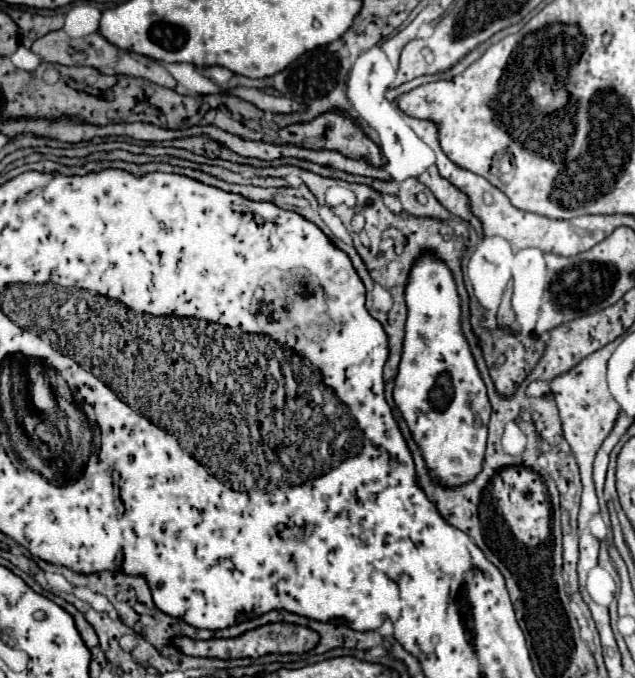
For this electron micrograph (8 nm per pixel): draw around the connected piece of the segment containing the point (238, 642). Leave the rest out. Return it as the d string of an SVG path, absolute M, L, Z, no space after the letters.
M268 623L246 631L232 639L208 639L208 641L194 641L190 637L174 637L172 647L176 647L184 655L194 657L220 657L220 659L236 659L236 657L260 657L266 653L304 653L310 651L318 643L318 633L308 627L292 625L292 623Z

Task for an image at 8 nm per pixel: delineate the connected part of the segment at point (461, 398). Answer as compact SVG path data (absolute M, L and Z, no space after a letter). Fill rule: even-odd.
M422 251L412 265L404 297L408 321L404 351L394 381L394 401L414 441L420 445L432 477L448 487L456 487L462 481L470 481L482 469L492 411L486 385L462 333L460 295L448 265L430 251ZM470 393L474 393L472 407L468 405Z

